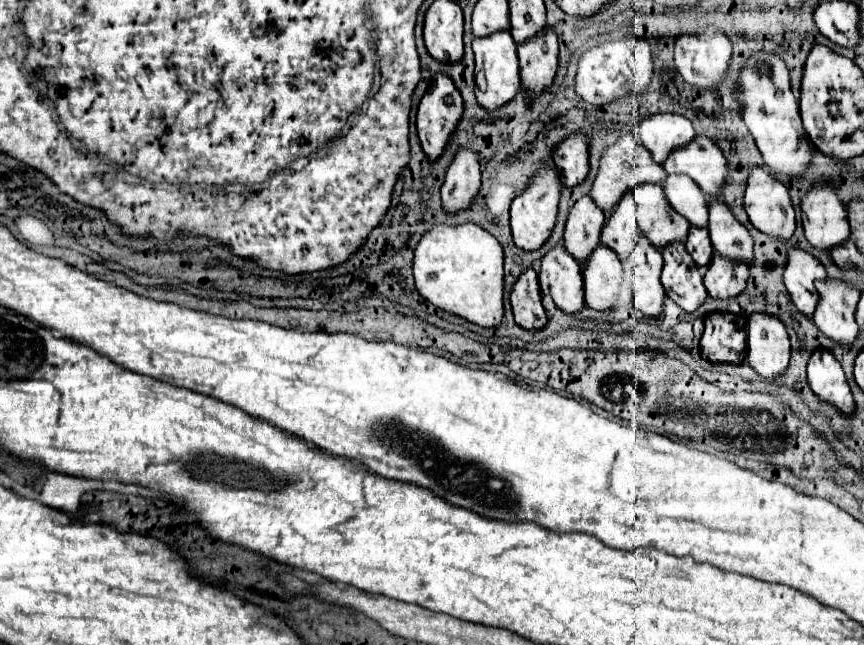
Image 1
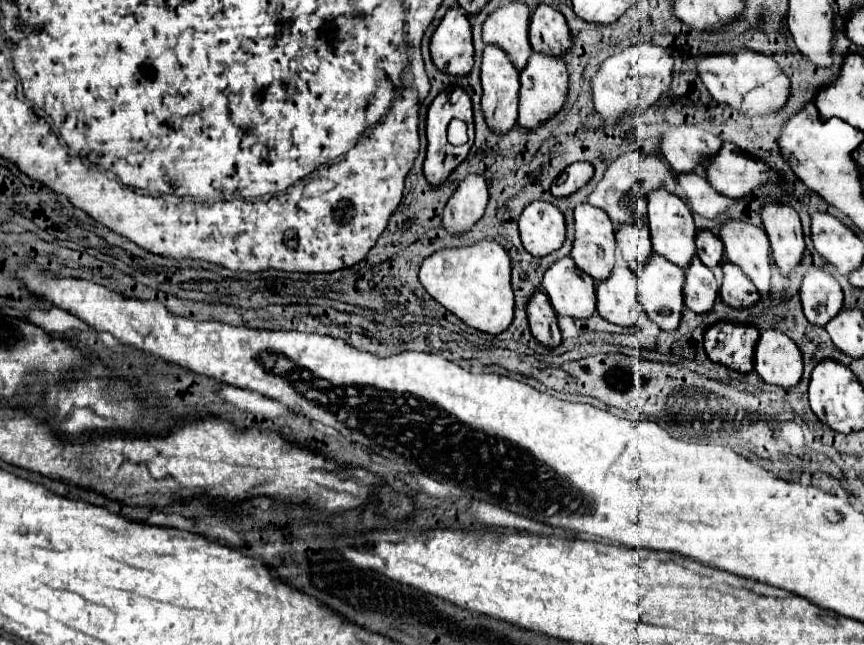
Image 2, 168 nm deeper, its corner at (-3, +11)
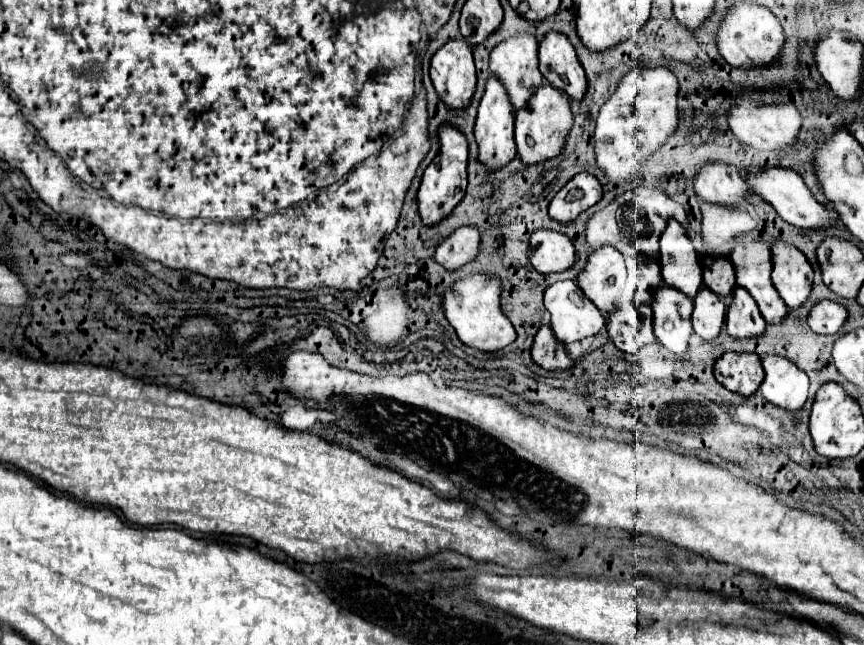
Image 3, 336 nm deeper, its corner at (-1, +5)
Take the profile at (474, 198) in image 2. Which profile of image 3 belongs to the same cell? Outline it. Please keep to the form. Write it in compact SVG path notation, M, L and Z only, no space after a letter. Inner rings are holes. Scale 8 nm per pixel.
M475 225L457 227L443 243L437 245L435 261L447 269L459 269L479 251L479 229Z

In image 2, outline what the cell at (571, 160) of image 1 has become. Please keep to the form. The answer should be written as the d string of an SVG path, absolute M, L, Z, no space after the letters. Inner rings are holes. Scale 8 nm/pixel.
M571 163L551 185L551 193L555 197L569 197L577 193L581 187L585 187L593 177L593 165L591 163Z

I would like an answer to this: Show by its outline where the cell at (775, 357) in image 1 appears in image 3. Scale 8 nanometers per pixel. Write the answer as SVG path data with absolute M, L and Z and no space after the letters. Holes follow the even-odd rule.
M765 355L763 369L765 377L759 389L767 401L787 411L797 411L805 405L809 389L805 371L781 355Z

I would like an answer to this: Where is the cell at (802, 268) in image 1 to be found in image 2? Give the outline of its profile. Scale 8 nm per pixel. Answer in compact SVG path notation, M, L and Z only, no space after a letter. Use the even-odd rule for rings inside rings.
M805 277L801 285L801 303L805 317L825 327L831 317L843 309L843 291L833 277Z

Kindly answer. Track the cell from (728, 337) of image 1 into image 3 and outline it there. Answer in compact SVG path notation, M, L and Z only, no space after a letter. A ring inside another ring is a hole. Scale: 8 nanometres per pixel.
M723 353L715 361L715 379L723 383L729 391L741 395L753 395L763 379L761 359L755 353Z

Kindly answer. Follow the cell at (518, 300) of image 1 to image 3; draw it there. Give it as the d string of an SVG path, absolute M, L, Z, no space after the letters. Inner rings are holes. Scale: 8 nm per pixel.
M547 325L539 327L533 347L531 347L531 355L533 355L533 361L547 371L569 369L573 365L573 359L567 355L565 345L561 345L555 339L551 327L547 327Z

